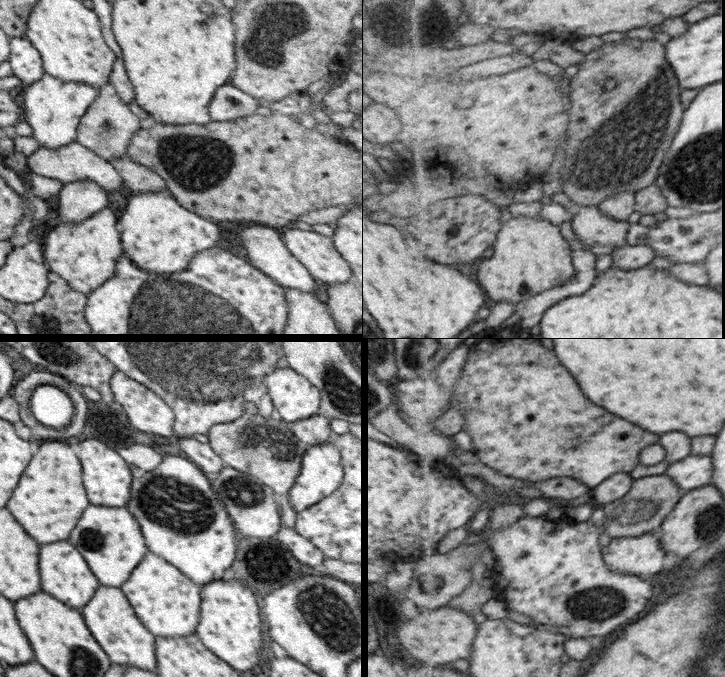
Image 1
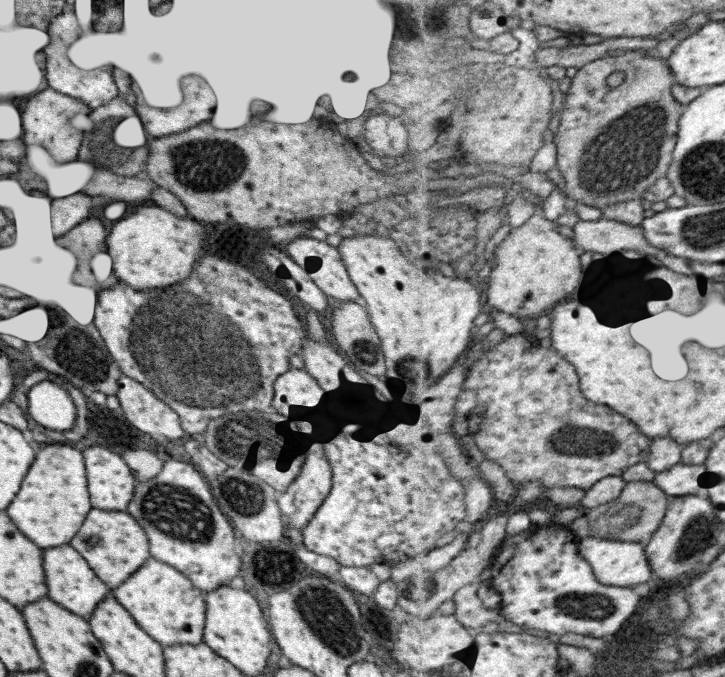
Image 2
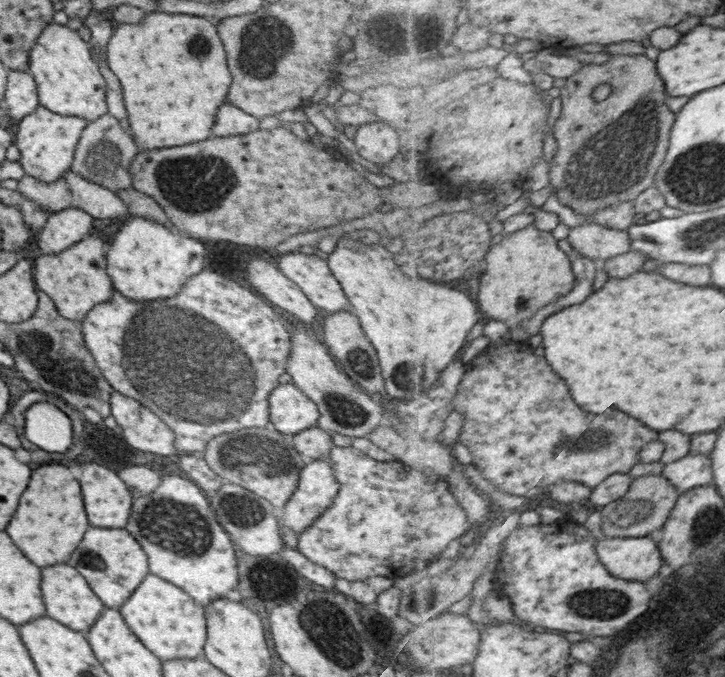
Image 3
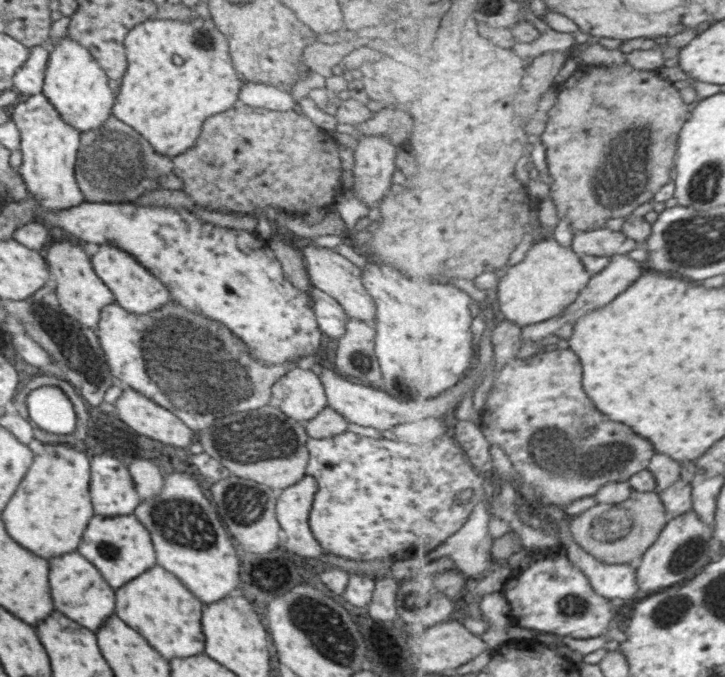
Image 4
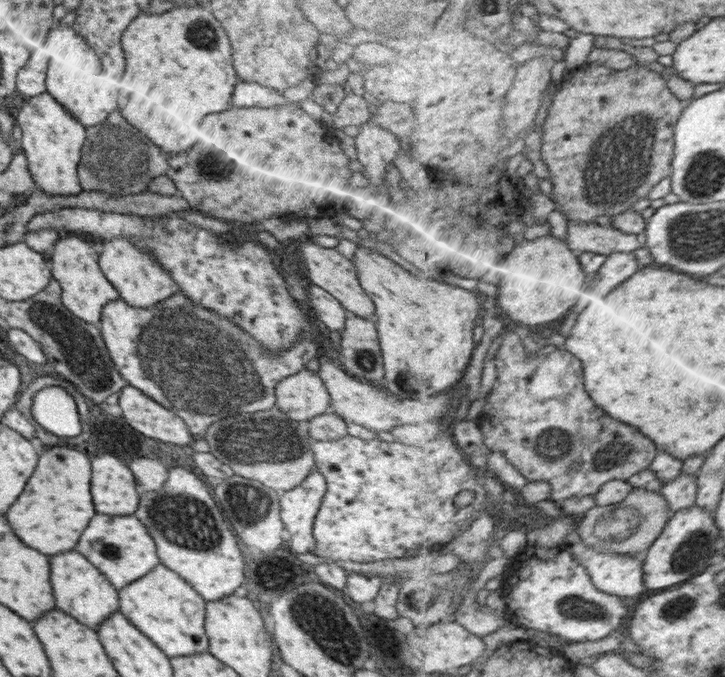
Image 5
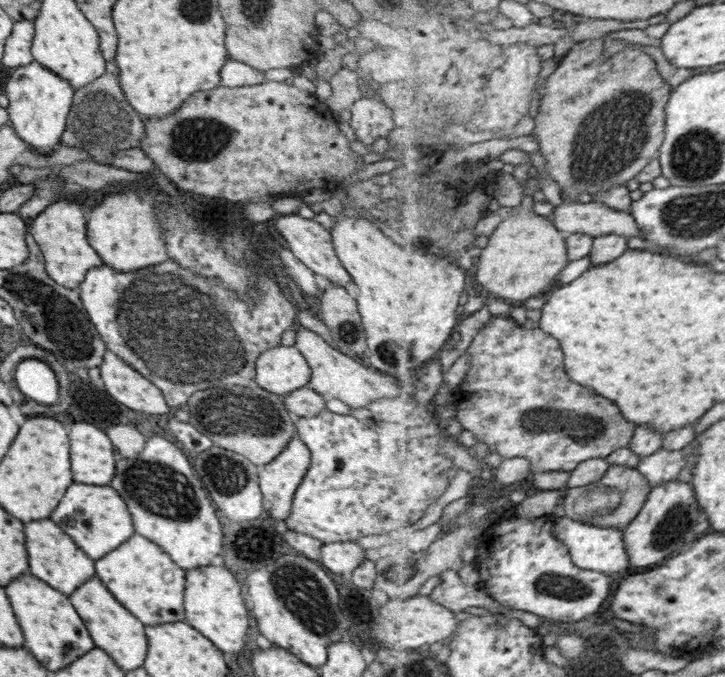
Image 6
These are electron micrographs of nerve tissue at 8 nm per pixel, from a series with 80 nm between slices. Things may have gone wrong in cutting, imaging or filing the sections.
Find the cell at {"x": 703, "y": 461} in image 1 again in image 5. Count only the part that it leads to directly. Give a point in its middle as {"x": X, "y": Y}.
{"x": 682, "y": 494}

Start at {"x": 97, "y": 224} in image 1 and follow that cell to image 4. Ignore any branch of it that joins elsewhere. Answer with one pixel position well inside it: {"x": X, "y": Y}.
{"x": 80, "y": 293}

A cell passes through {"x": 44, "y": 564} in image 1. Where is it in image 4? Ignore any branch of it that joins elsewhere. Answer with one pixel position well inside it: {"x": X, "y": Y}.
{"x": 78, "y": 592}

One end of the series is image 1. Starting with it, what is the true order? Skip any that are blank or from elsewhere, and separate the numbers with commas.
1, 3, 2, 6, 5, 4

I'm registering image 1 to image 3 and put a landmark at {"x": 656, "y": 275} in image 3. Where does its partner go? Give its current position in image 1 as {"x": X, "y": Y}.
{"x": 657, "y": 274}

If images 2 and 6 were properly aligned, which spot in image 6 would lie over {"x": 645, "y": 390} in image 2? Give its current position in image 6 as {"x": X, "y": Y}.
{"x": 628, "y": 372}

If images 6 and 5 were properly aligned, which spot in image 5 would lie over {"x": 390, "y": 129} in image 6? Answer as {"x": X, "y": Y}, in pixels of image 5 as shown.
{"x": 400, "y": 149}

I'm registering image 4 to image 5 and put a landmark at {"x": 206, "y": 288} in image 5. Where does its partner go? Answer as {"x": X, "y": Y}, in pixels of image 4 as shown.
{"x": 203, "y": 286}

